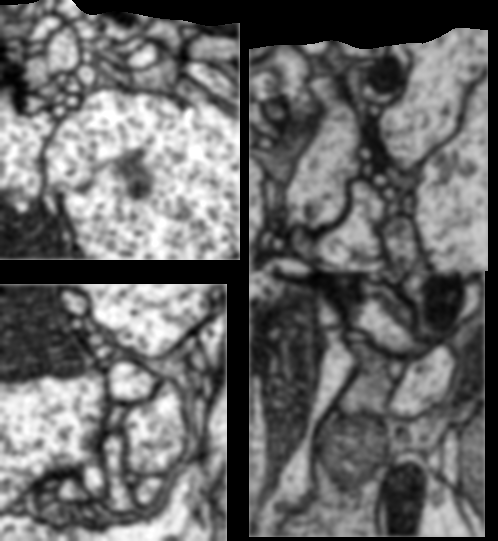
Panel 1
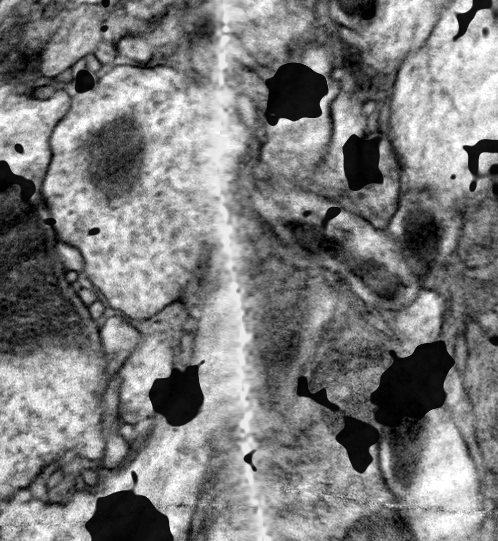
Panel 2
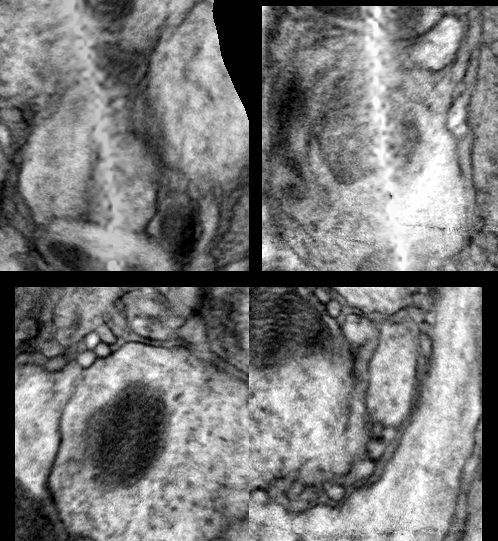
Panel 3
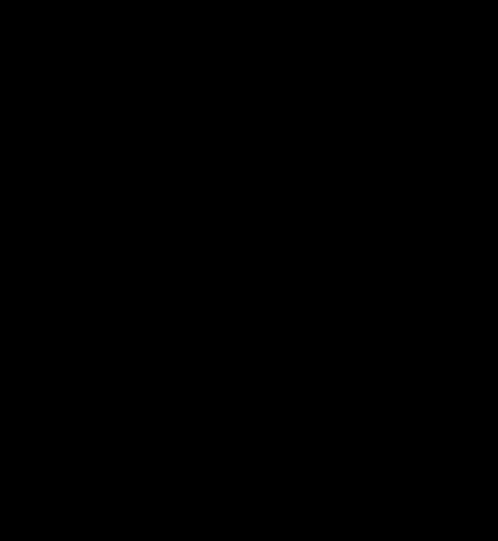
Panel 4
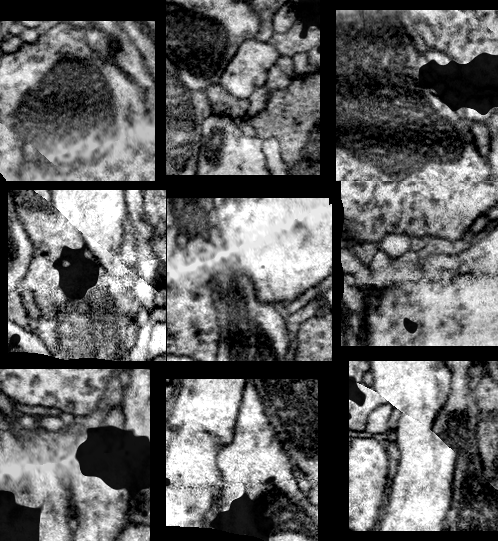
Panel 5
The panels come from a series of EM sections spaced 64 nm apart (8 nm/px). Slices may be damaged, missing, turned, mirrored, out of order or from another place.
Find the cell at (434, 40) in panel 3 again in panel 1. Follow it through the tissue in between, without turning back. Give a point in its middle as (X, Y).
(426, 382)

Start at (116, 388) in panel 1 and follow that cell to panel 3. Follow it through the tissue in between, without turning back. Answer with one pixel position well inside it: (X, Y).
(357, 330)

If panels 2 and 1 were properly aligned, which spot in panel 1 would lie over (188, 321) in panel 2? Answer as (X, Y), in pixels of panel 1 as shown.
(202, 359)

